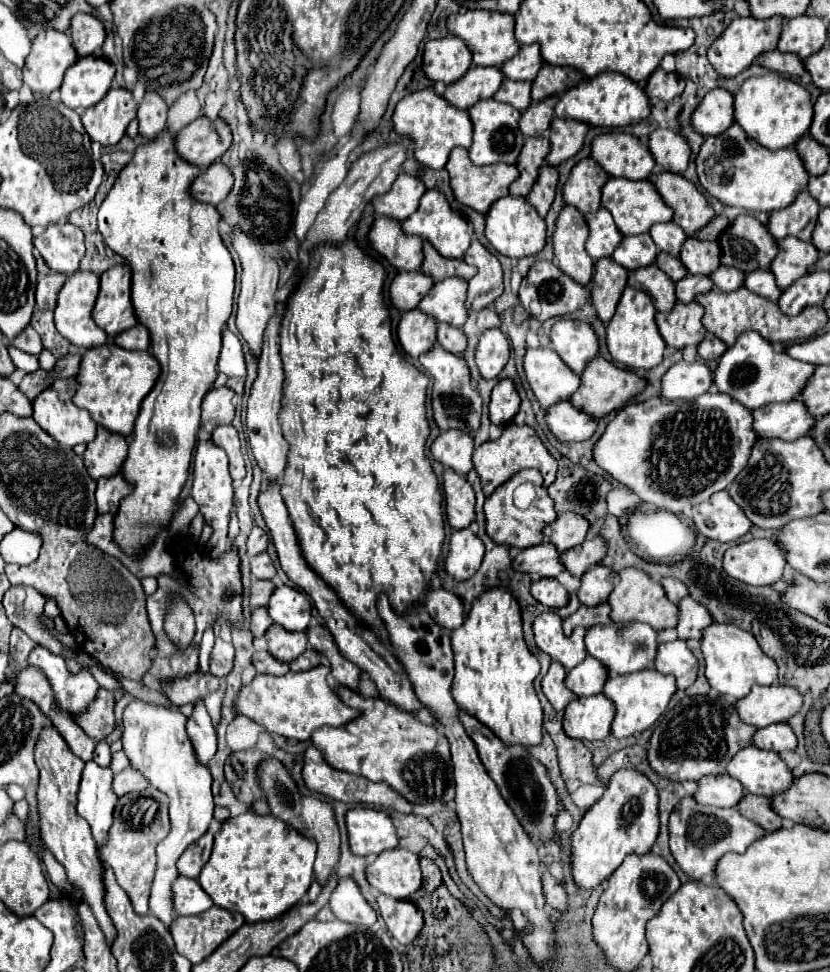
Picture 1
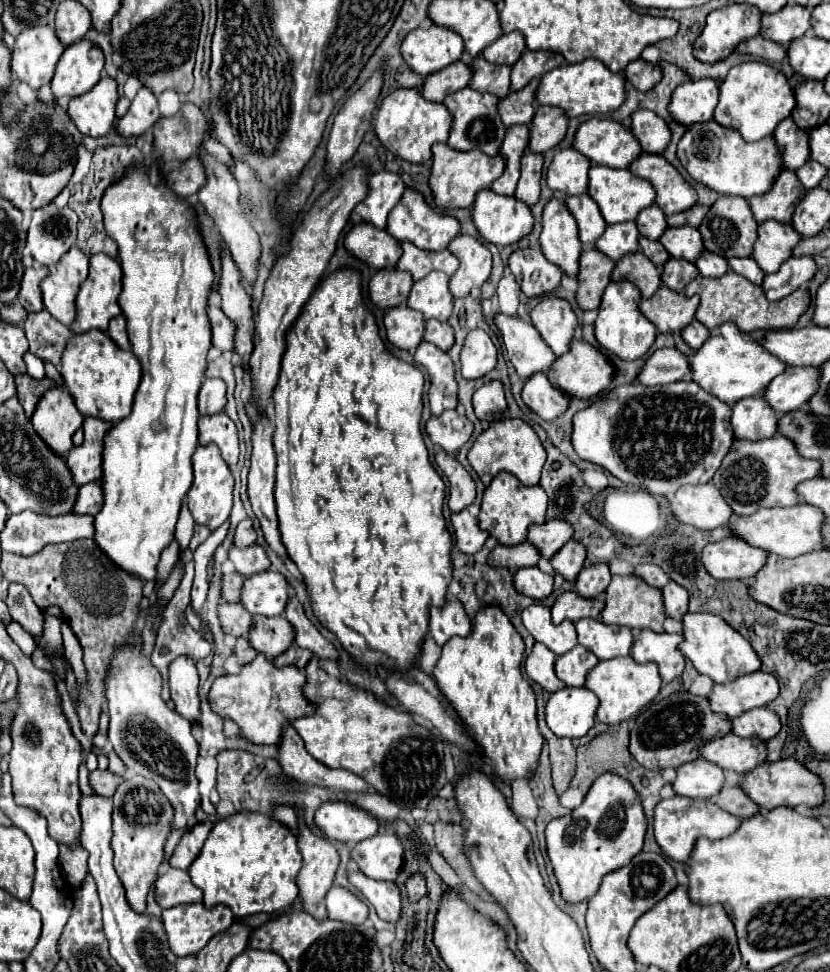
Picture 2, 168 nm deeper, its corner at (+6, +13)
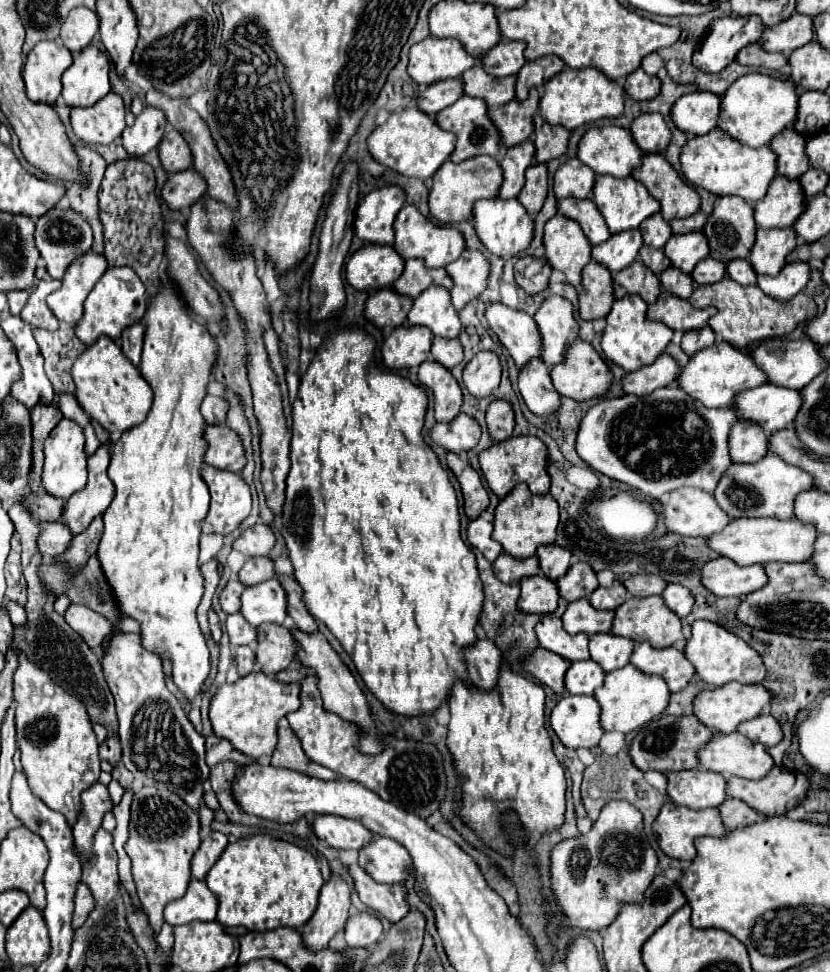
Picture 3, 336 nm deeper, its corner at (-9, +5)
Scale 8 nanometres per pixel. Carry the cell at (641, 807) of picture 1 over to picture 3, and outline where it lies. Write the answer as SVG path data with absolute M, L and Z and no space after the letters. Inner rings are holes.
M625 799L609 801L587 835L565 839L557 843L551 853L551 885L555 899L559 901L561 911L567 917L567 925L577 929L607 927L615 919L621 901L639 903L643 899L643 891L653 881L655 873L657 873L657 855L643 831L643 815L639 813L639 809L631 807L631 803L627 803Z

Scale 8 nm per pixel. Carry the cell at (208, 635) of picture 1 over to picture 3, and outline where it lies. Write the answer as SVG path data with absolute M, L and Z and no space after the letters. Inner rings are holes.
M205 465L201 475L211 491L211 507L203 523L203 533L233 533L251 511L249 485L237 473L211 465Z

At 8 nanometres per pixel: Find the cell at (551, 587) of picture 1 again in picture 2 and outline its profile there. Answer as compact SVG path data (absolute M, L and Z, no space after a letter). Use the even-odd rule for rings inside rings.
M524 567L516 571L514 587L520 595L542 601L552 593L554 577L550 573L542 573L538 567Z

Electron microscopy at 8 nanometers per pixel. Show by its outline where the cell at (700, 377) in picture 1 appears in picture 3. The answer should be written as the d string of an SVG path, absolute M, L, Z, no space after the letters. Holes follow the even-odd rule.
M663 353L653 365L627 373L627 377L623 379L623 389L631 395L647 395L659 387L675 385L675 375L679 375L679 371L679 361Z

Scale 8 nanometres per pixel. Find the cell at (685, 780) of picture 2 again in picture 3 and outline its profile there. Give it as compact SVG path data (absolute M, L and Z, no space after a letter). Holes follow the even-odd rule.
M707 769L679 771L667 775L669 787L667 793L673 803L689 809L707 809L719 807L727 799L727 779L719 773Z

